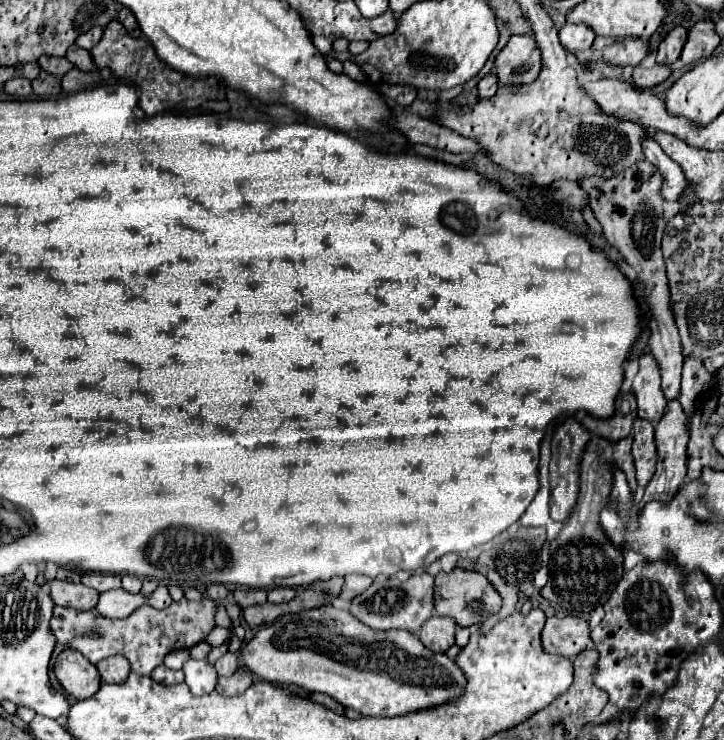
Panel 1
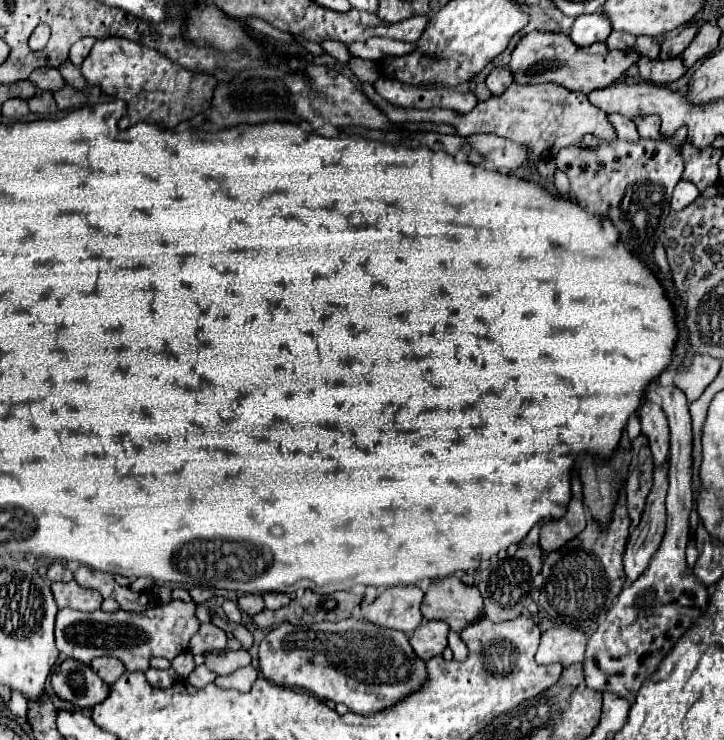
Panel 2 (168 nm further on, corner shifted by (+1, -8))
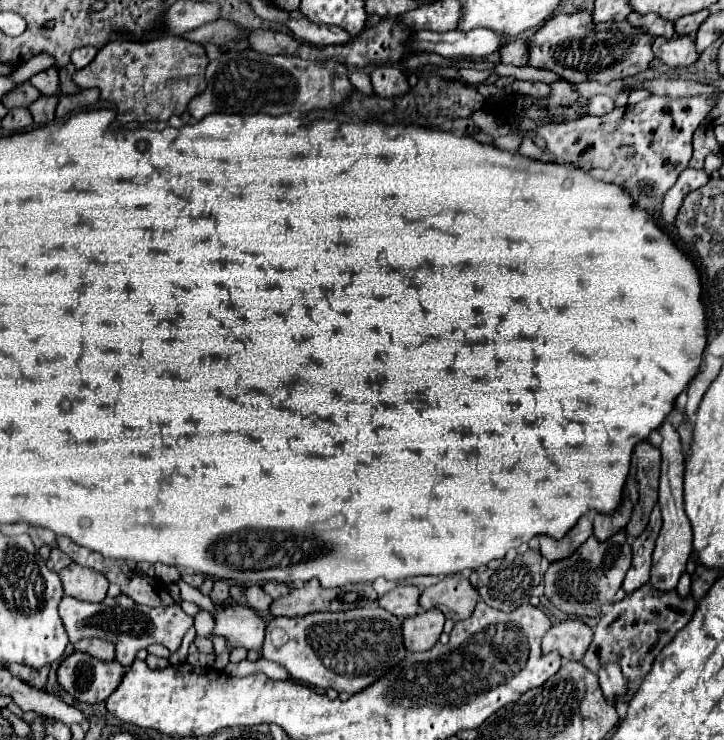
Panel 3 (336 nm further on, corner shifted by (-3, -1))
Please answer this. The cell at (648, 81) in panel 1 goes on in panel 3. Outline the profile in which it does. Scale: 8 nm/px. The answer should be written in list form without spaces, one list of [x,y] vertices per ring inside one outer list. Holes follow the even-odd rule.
[[[674,34],[674,38],[656,38],[654,42],[654,54],[668,64],[670,68],[676,66],[690,66],[692,62],[698,60],[698,52],[694,46],[694,38],[692,36],[678,36]]]

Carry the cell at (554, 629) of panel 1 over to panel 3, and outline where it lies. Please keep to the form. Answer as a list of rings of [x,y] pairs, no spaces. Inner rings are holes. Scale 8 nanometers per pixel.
[[[564,620],[562,624],[554,624],[542,640],[542,652],[560,652],[566,660],[580,662],[584,652],[592,642],[592,630],[580,620]]]

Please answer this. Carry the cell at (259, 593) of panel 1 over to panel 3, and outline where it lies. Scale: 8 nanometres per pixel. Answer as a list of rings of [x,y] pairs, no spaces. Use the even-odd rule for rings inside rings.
[[[250,586],[250,588],[246,588],[246,602],[254,610],[268,610],[272,598],[260,586]]]

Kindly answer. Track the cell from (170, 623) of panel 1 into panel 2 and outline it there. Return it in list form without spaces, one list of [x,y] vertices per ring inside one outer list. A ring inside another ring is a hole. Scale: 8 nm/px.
[[[172,601],[168,605],[160,605],[142,613],[130,613],[130,611],[116,611],[116,613],[104,613],[102,609],[94,611],[94,613],[82,613],[76,609],[60,609],[56,615],[56,647],[60,653],[64,653],[66,657],[78,659],[82,663],[90,663],[96,657],[108,655],[108,657],[116,657],[120,659],[128,671],[140,671],[146,673],[146,669],[150,669],[150,659],[152,657],[164,657],[164,659],[174,659],[176,655],[184,653],[188,649],[188,643],[192,639],[192,635],[200,629],[200,621],[196,617],[196,603],[184,603],[184,601]]]

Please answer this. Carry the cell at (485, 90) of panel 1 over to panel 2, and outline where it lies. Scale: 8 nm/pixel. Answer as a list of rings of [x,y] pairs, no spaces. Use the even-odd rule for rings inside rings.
[[[506,67],[494,69],[486,77],[486,87],[492,91],[492,95],[502,95],[510,85],[512,85],[512,73]]]

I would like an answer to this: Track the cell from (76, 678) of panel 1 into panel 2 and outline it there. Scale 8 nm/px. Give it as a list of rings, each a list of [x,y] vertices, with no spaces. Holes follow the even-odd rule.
[[[66,659],[60,663],[52,675],[54,693],[76,705],[76,707],[94,707],[108,697],[110,687],[82,661]]]

